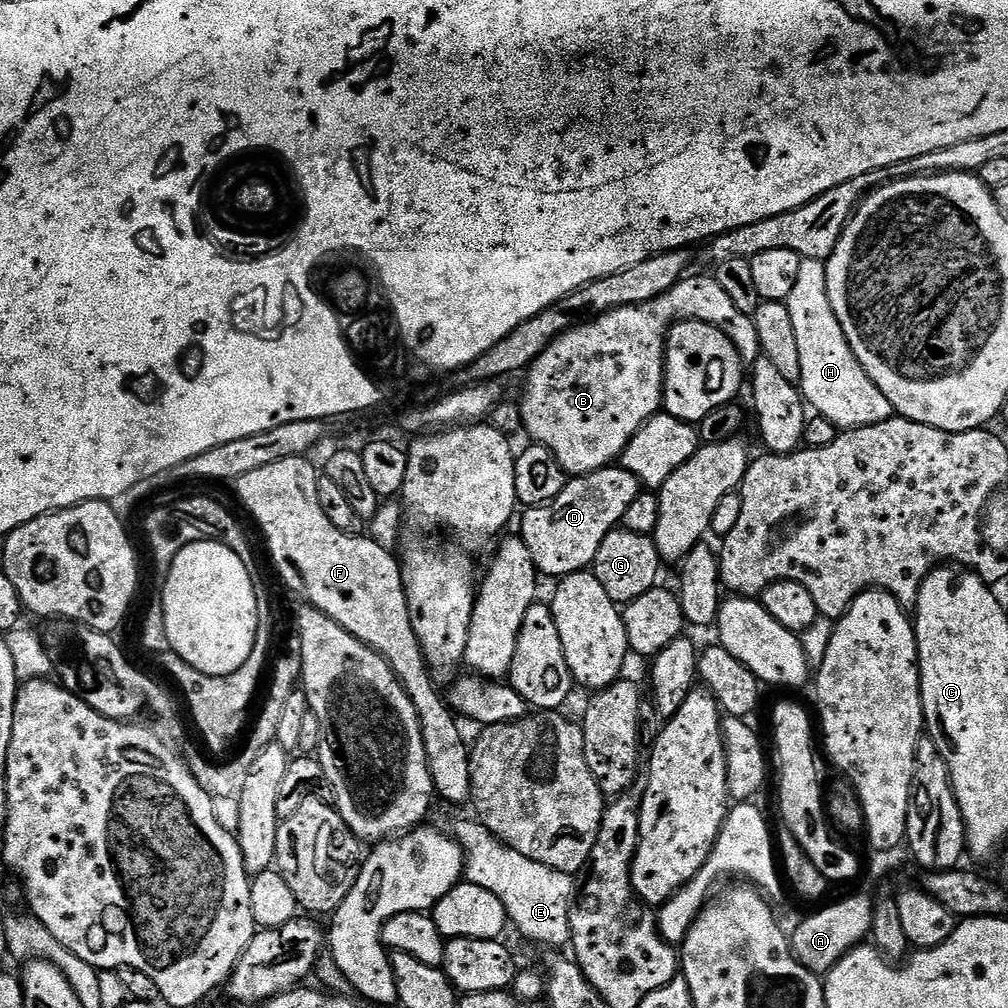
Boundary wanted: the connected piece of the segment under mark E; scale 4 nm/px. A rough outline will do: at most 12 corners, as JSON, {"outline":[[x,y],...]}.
{"outline":[[460,824],[464,876],[528,940],[571,941],[573,873]]}

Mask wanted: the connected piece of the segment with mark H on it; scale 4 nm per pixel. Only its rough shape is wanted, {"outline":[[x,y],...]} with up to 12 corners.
{"outline":[[801,260],[787,301],[807,407],[837,429],[892,419],[850,350],[826,264]]}

